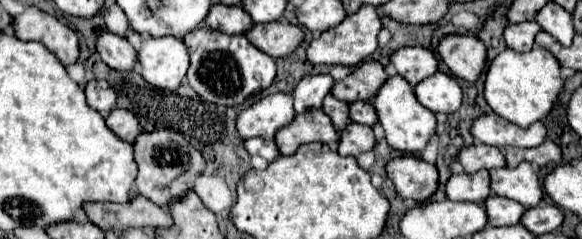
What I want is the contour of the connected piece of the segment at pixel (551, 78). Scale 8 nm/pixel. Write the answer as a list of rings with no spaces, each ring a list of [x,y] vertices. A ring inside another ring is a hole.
[[[534,46],[530,52],[514,52],[506,48],[500,52],[486,74],[486,102],[488,106],[508,122],[514,122],[520,128],[530,126],[532,122],[544,120],[554,102],[558,100],[558,94],[562,92],[564,78],[560,74],[560,64],[548,50]]]

